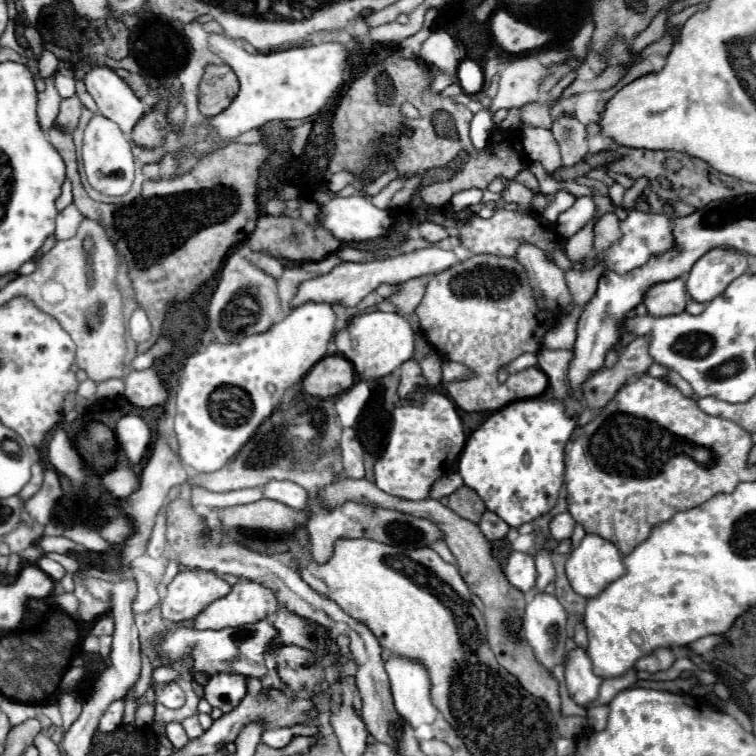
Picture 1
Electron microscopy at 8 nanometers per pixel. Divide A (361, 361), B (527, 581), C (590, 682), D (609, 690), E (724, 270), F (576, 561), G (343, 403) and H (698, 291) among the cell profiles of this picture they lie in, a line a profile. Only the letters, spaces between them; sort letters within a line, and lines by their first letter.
A
B
C
D
E H
F
G

